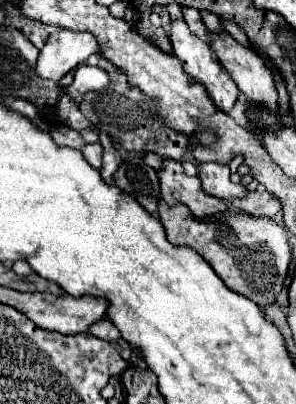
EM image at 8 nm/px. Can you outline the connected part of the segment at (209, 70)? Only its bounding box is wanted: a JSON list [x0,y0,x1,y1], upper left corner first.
[168,19,238,113]

